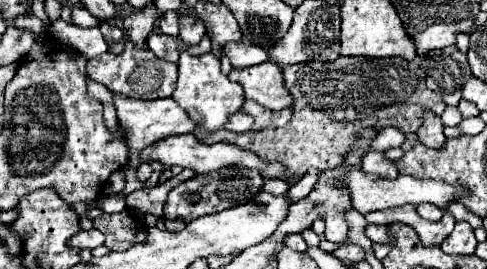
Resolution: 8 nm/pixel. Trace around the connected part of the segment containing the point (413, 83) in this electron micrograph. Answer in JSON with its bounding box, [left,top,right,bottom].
[193,56,445,176]

